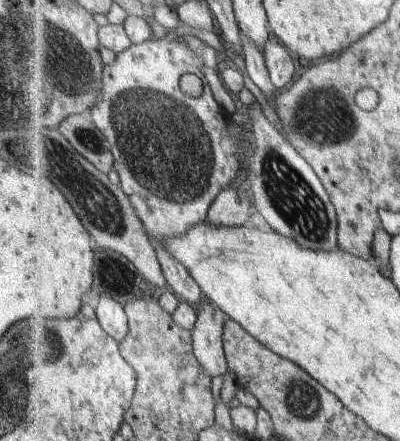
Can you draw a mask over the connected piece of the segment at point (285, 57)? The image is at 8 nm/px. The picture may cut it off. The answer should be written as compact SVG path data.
M273 35L267 42L264 56L272 82L279 89L287 87L297 73L297 65L293 61L293 55L289 53L289 48L277 36Z

